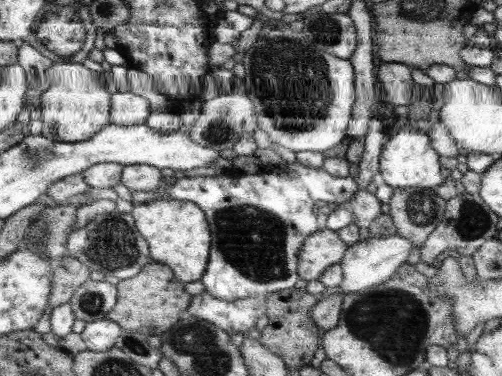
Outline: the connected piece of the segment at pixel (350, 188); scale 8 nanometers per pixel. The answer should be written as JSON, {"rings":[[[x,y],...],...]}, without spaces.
{"rings":[[[295,160],[285,161],[283,167],[269,166],[267,171],[261,171],[255,173],[255,175],[237,175],[234,172],[229,173],[233,176],[233,181],[217,181],[217,176],[205,176],[196,175],[195,173],[185,174],[182,178],[176,179],[176,182],[171,187],[163,188],[164,196],[169,199],[175,199],[177,201],[191,201],[204,213],[207,225],[211,234],[211,245],[209,248],[209,257],[207,258],[207,267],[201,275],[201,283],[205,285],[205,291],[208,294],[212,294],[214,298],[221,298],[223,301],[240,300],[251,296],[265,296],[272,294],[273,292],[286,291],[293,287],[293,284],[300,279],[298,271],[299,251],[301,244],[305,239],[312,235],[313,232],[317,232],[317,219],[313,215],[313,207],[315,207],[315,201],[322,201],[323,206],[326,203],[336,203],[343,205],[347,203],[355,195],[358,187],[352,177],[333,177],[327,171],[323,171],[322,166],[312,168],[309,166],[301,165]]]}

